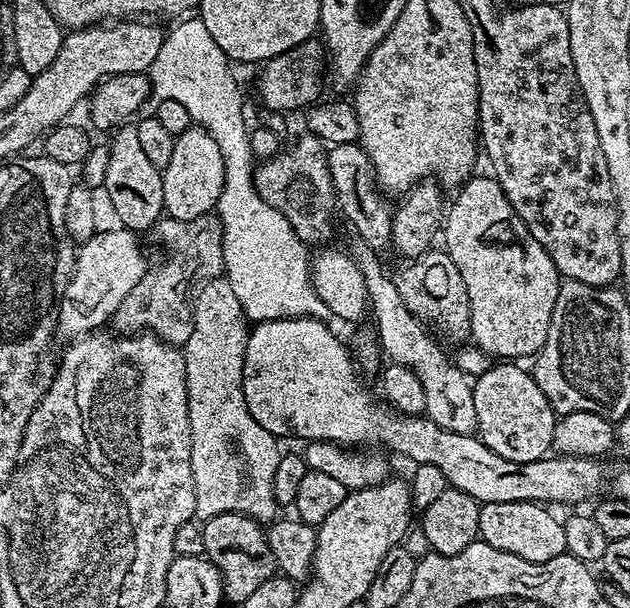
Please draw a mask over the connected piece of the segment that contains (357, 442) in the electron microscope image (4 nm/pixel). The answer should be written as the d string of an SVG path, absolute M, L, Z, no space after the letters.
M281 318L257 323L251 329L244 356L242 391L248 412L252 412L256 424L260 424L260 428L268 428L268 432L275 436L295 434L301 440L338 442L351 448L381 444L387 451L395 450L396 453L411 458L411 463L436 464L436 468L440 468L448 476L453 475L453 470L460 469L470 450L471 439L465 434L441 430L425 416L399 416L390 408L386 408L381 414L369 388L358 379L360 370L351 351L349 354L345 344L326 325L325 321L317 318Z

